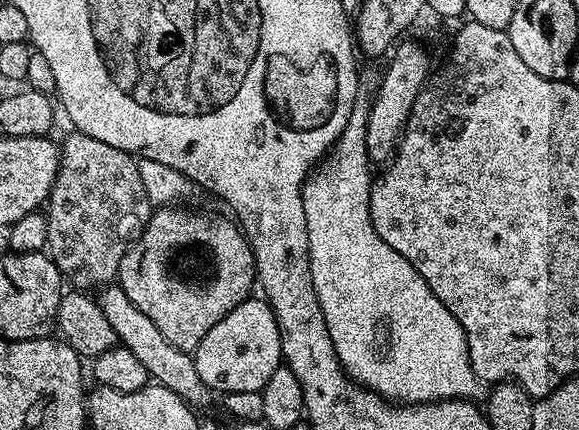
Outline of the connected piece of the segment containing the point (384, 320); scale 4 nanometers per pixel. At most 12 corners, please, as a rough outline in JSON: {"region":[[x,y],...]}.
{"region":[[380,67],[301,187],[343,370],[401,404],[476,401],[467,333],[371,222]]}

